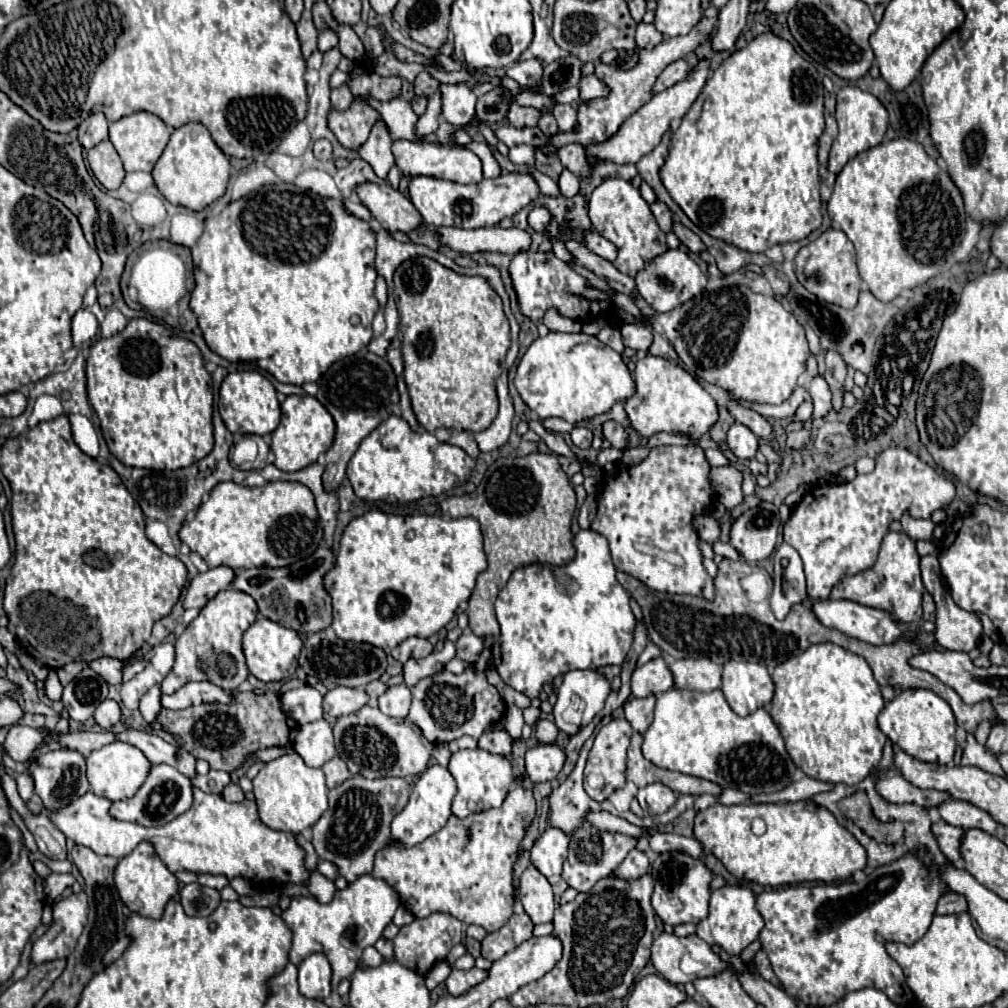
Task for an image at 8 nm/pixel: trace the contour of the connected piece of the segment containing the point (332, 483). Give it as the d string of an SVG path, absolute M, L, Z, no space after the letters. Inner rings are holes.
M360 350L354 356L338 360L328 368L326 374L318 380L318 394L316 400L332 414L336 422L336 436L334 444L326 452L326 472L324 472L324 486L326 490L336 490L342 484L346 474L346 464L358 450L358 444L378 426L382 424L392 408L398 404L398 388L396 376L392 366L386 358L376 356L368 350Z

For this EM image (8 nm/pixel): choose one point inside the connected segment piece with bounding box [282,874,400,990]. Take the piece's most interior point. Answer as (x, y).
(367, 906)

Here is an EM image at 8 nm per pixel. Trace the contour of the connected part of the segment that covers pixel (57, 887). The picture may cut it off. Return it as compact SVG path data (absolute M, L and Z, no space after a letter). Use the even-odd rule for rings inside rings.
M50 874L44 882L46 898L50 902L54 902L68 886L72 886L72 882L74 882L74 876L70 876L70 874Z

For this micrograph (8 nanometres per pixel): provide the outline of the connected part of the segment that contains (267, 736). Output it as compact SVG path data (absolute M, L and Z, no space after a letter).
M236 692L236 702L230 706L226 706L226 704L200 704L200 706L190 706L184 710L162 708L156 722L166 732L170 732L176 738L176 742L182 748L186 748L194 758L202 758L210 764L210 768L224 770L224 772L234 772L234 770L242 768L248 762L248 758L262 748L270 748L270 746L288 748L288 746L292 746L294 738L296 738L296 730L298 730L298 726L292 720L288 722L288 716L280 710L280 698L274 692L268 692L264 696L256 696L252 692Z

